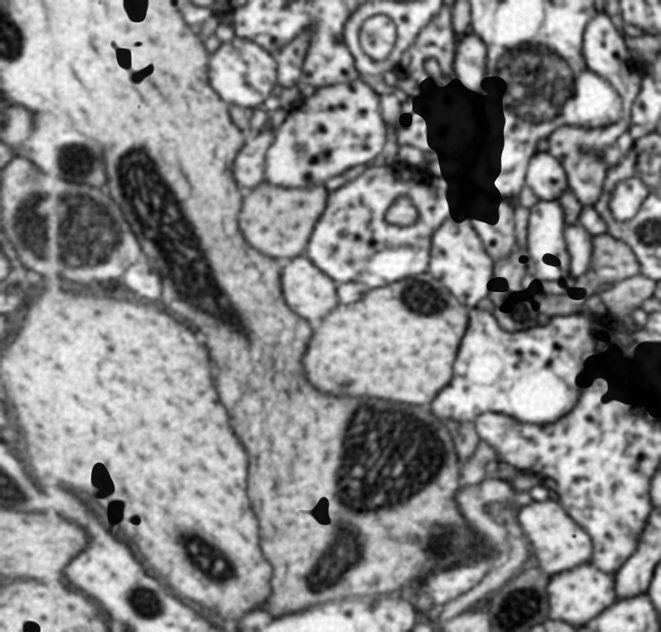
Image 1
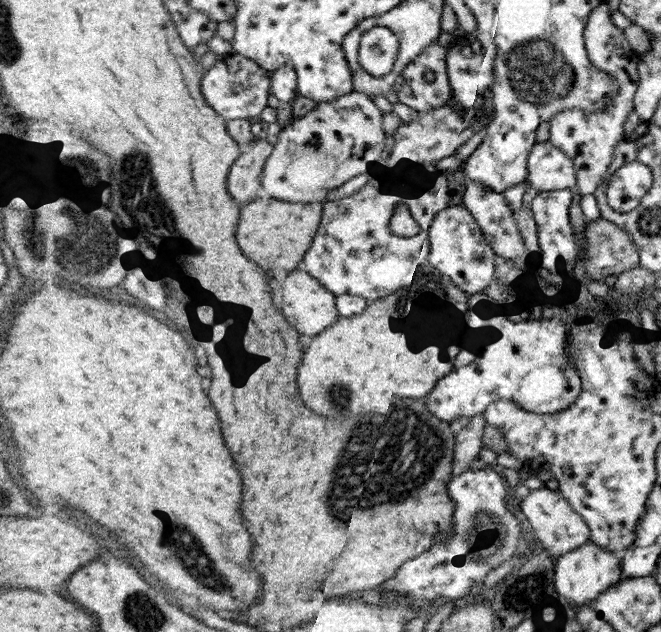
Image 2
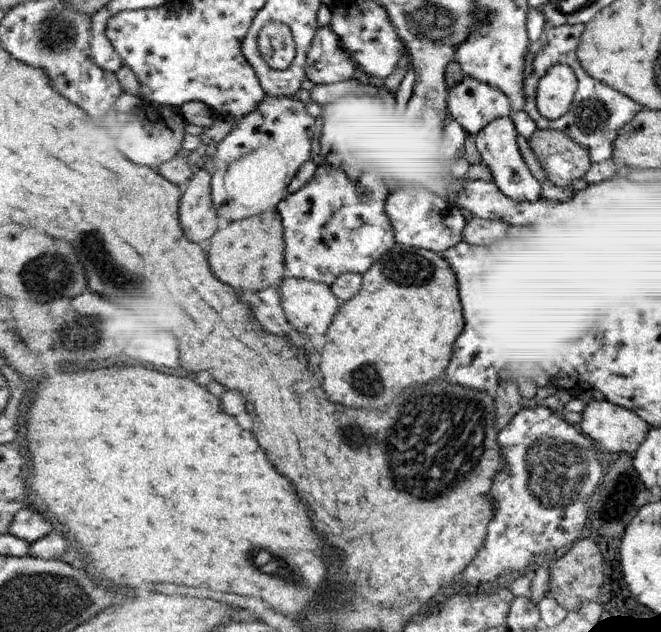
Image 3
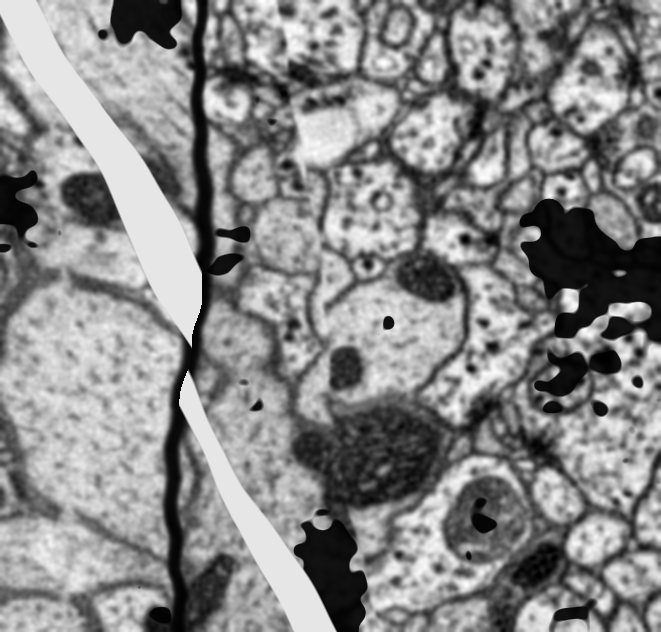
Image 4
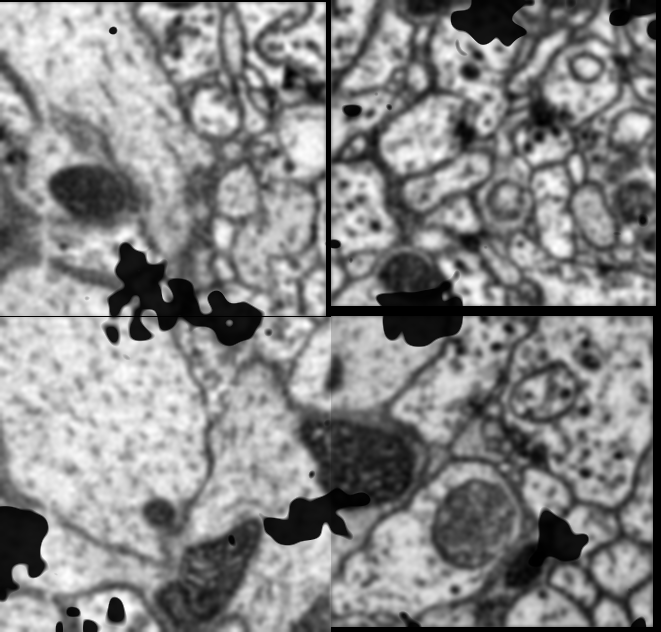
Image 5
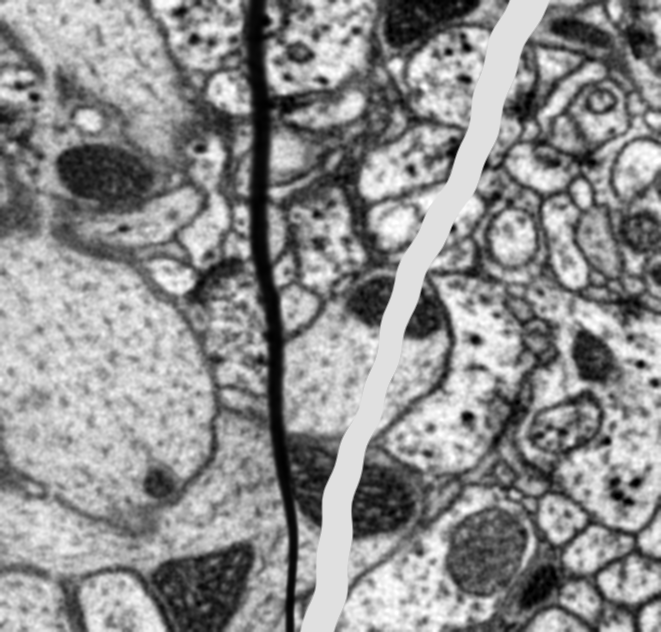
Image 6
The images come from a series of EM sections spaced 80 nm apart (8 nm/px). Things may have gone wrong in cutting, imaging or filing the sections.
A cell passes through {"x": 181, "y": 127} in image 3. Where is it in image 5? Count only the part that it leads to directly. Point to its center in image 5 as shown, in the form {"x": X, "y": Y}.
{"x": 213, "y": 110}

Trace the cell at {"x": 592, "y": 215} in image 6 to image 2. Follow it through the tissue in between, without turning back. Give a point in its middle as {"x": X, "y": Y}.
{"x": 610, "y": 251}

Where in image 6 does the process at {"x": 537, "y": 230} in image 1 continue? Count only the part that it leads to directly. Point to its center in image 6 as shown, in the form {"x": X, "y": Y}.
{"x": 559, "y": 217}

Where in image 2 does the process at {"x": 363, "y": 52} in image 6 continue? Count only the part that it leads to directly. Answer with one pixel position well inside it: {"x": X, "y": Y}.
{"x": 303, "y": 24}

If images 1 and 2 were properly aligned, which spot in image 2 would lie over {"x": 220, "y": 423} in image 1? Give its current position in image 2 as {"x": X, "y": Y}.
{"x": 217, "y": 433}

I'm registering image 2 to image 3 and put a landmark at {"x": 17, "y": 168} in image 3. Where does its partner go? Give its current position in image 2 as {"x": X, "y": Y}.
{"x": 95, "y": 69}

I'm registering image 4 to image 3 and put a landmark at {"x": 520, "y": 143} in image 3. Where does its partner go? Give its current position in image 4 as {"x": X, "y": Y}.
{"x": 585, "y": 203}

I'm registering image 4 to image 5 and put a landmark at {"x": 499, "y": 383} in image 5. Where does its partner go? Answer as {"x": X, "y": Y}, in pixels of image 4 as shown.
{"x": 516, "y": 379}

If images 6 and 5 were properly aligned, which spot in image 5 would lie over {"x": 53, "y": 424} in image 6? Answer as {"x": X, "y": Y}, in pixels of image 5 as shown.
{"x": 52, "y": 443}

